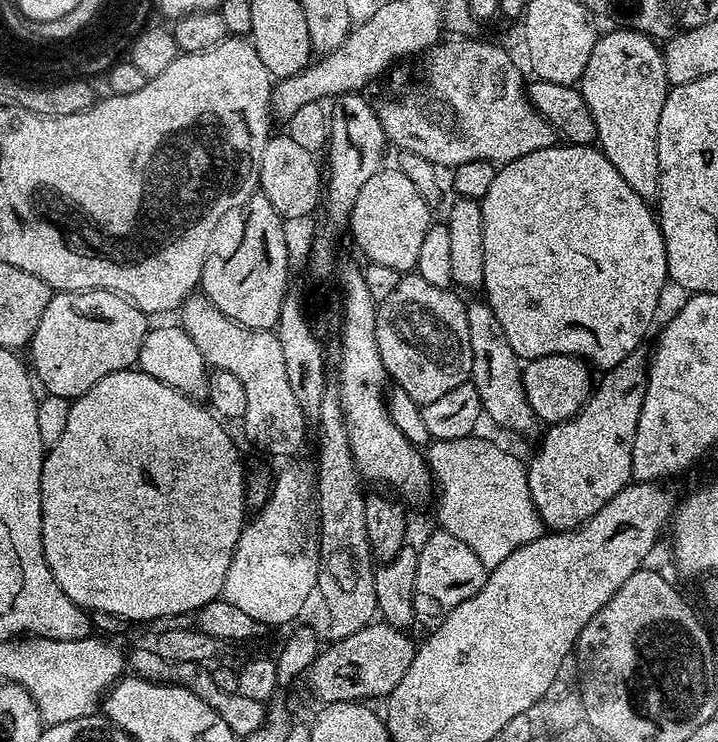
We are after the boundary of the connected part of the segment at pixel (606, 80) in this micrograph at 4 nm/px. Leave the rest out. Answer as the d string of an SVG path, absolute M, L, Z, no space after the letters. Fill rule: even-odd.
M629 31L603 33L597 39L580 89L594 118L600 151L638 198L652 202L660 195L658 118L670 85L661 45L643 31Z

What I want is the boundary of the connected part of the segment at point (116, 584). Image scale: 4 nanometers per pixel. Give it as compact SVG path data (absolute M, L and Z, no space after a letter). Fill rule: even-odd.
M125 370L115 372L114 374L106 374L106 378L102 378L102 382L90 386L90 390L86 390L86 394L77 396L72 401L70 419L66 421L66 430L62 433L62 438L58 438L58 442L54 442L54 446L47 449L44 465L42 466L42 482L40 483L42 546L46 554L46 562L50 566L50 574L54 574L54 582L58 582L58 586L62 586L62 594L66 594L66 598L70 598L70 602L74 602L78 607L87 610L89 613L106 610L106 614L118 614L125 622L160 619L160 621L163 621L169 616L195 614L200 611L202 606L206 606L206 602L217 599L223 593L224 583L226 582L226 570L230 570L230 558L234 558L234 550L240 537L240 531L243 530L246 523L246 515L244 516L244 506L246 507L246 475L244 476L244 464L240 461L240 452L236 449L235 442L228 437L228 432L223 427L227 428L203 403L192 400L186 394L182 394L178 390L166 386L166 382L162 382L158 378L150 378L150 374L139 370Z

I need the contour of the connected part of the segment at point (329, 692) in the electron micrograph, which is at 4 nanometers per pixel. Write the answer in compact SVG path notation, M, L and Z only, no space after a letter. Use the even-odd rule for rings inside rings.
M371 622L348 637L333 639L316 655L316 661L306 673L308 688L321 705L350 703L352 701L372 702L375 696L386 698L402 682L402 674L410 670L418 644L408 637L403 628L395 628L383 622Z

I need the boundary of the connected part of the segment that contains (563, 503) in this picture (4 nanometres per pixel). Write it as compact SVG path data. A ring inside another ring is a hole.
M635 348L618 366L607 369L584 407L571 419L547 429L536 457L527 465L530 498L545 529L570 532L580 527L632 480L634 434L648 385L650 352L646 349Z

